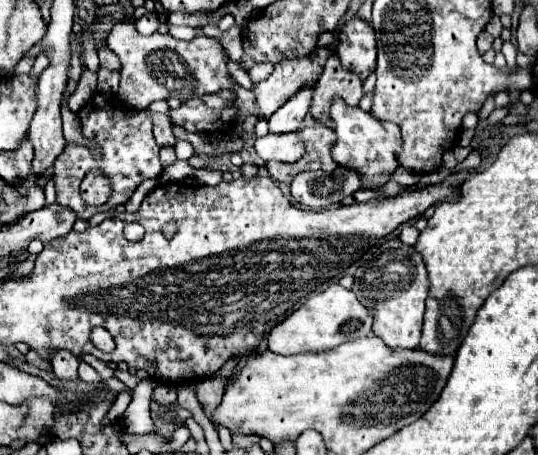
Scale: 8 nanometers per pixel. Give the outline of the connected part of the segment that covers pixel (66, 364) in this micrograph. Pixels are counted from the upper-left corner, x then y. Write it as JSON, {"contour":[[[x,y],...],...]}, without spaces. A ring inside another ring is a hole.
{"contour":[[[56,351],[50,357],[50,363],[52,363],[54,375],[58,379],[64,379],[64,381],[76,381],[78,379],[78,357],[70,355],[70,351]]]}

